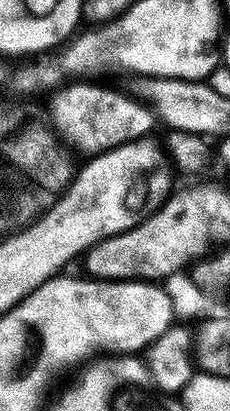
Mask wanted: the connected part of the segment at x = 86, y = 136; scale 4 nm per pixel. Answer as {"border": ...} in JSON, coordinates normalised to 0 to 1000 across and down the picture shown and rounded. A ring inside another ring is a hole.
{"border":[[[304,202],[230,241],[226,275],[257,321],[300,324],[357,360],[396,367],[500,363],[513,345],[639,336],[643,321],[687,304],[683,277],[622,243],[570,246],[557,236],[530,238],[504,265],[500,221],[435,204],[452,202]]]}

